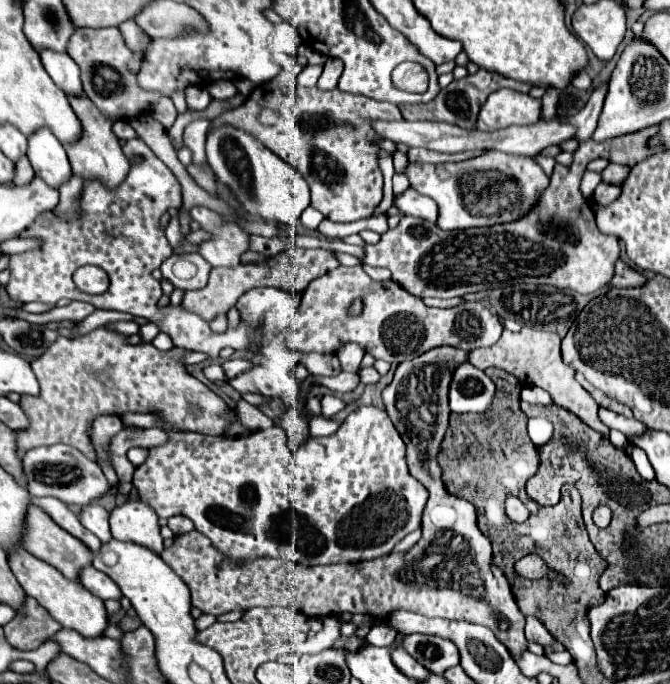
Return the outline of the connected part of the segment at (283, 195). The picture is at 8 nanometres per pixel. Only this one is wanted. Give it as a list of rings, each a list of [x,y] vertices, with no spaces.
[[[230,123],[212,127],[206,137],[206,157],[216,177],[236,193],[248,215],[300,229],[300,215],[310,205],[308,185],[300,173],[290,169],[278,155],[270,153],[254,135]]]

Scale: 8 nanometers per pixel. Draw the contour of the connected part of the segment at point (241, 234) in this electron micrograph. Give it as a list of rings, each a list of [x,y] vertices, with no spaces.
[[[195,206],[190,211],[190,217],[200,223],[204,231],[210,233],[210,239],[198,245],[198,253],[212,267],[236,267],[240,265],[242,253],[248,251],[250,235],[232,221],[226,221],[216,211],[210,211],[204,206]]]

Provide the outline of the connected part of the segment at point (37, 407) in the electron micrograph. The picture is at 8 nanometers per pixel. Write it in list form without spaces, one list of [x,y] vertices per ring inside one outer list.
[[[98,327],[82,337],[66,339],[58,337],[54,345],[34,359],[30,363],[38,383],[40,393],[36,397],[22,395],[20,407],[28,417],[28,429],[14,431],[16,435],[16,449],[18,451],[30,451],[34,447],[42,445],[54,445],[54,443],[66,443],[78,451],[82,451],[90,461],[94,461],[94,447],[88,437],[88,427],[98,415],[124,415],[124,413],[148,413],[148,411],[162,411],[162,415],[174,429],[182,431],[194,431],[205,435],[221,436],[230,419],[228,405],[212,393],[204,383],[200,383],[196,377],[192,377],[186,371],[186,365],[182,363],[182,357],[190,351],[172,347],[170,351],[160,351],[152,343],[140,343],[130,345],[128,335],[122,335],[118,331],[112,331],[108,327]]]

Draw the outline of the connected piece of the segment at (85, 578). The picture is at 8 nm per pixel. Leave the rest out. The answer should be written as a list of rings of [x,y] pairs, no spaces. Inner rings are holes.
[[[86,567],[82,573],[80,573],[80,579],[82,579],[82,585],[96,597],[100,597],[102,601],[108,601],[108,599],[116,599],[120,601],[124,595],[120,591],[118,585],[114,585],[114,581],[110,581],[110,577],[94,567]]]

